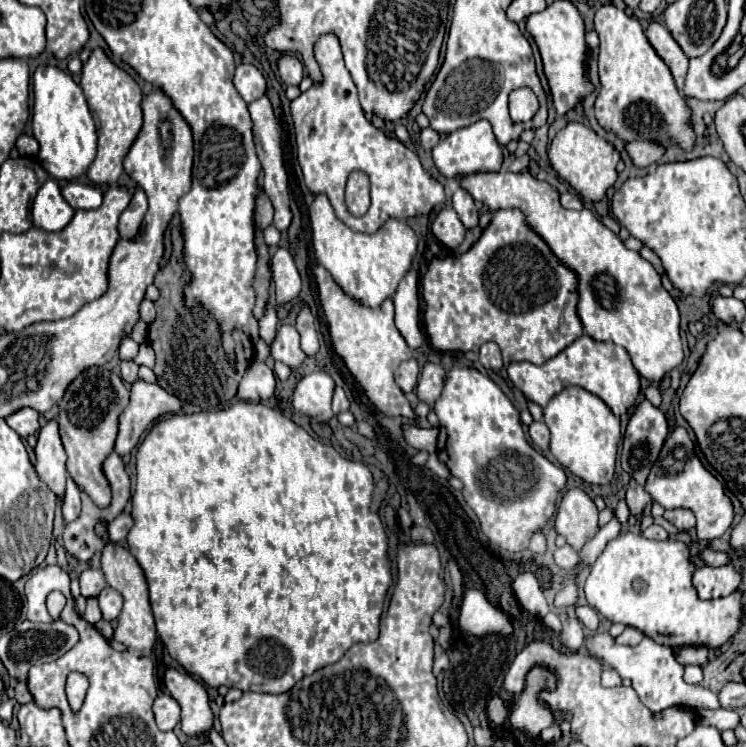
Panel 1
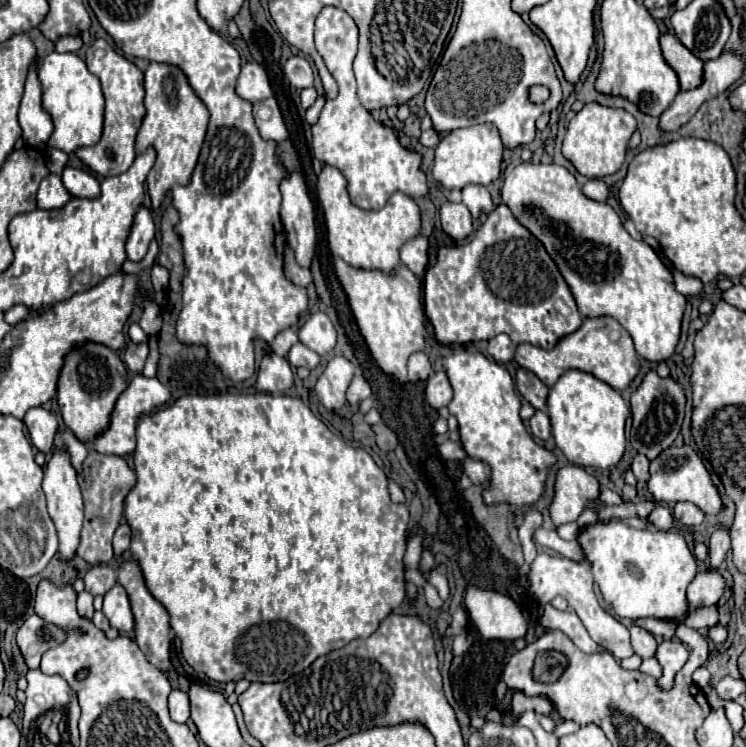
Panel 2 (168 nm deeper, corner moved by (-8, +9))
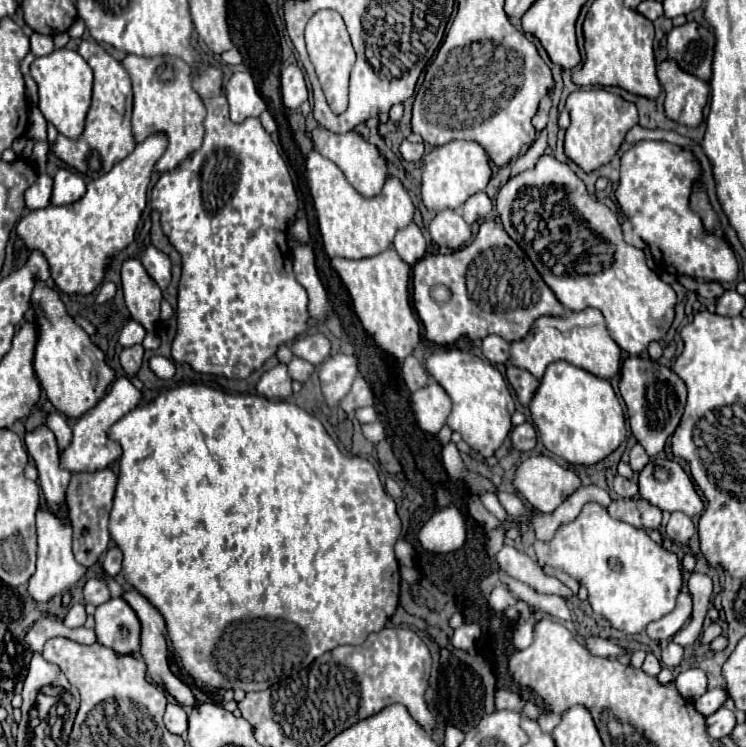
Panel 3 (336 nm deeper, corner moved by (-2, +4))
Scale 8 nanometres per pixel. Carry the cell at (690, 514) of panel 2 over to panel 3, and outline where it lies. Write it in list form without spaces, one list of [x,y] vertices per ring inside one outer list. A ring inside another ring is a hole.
[[[673,512],[671,518],[669,518],[669,524],[667,524],[665,532],[667,532],[669,540],[673,540],[675,544],[683,544],[695,532],[695,524],[693,524],[693,520],[687,514]]]

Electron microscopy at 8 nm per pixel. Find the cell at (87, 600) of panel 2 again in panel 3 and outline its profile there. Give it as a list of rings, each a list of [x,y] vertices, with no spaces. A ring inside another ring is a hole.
[[[77,602],[69,606],[69,612],[65,616],[65,626],[67,628],[79,628],[85,624],[85,604]]]

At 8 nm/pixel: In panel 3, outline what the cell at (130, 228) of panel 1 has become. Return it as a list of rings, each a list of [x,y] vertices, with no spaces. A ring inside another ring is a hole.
[[[137,256],[123,262],[121,284],[125,294],[125,306],[131,312],[131,318],[139,322],[147,332],[153,332],[155,324],[159,322],[159,304],[163,296],[159,286],[151,280],[151,276],[147,276]]]

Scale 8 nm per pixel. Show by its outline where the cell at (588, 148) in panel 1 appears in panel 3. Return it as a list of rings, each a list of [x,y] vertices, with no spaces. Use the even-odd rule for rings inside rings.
[[[577,90],[567,98],[567,110],[571,114],[571,124],[565,132],[565,156],[571,158],[587,174],[609,164],[625,140],[629,128],[637,124],[637,108],[625,102],[617,94],[607,90]]]

